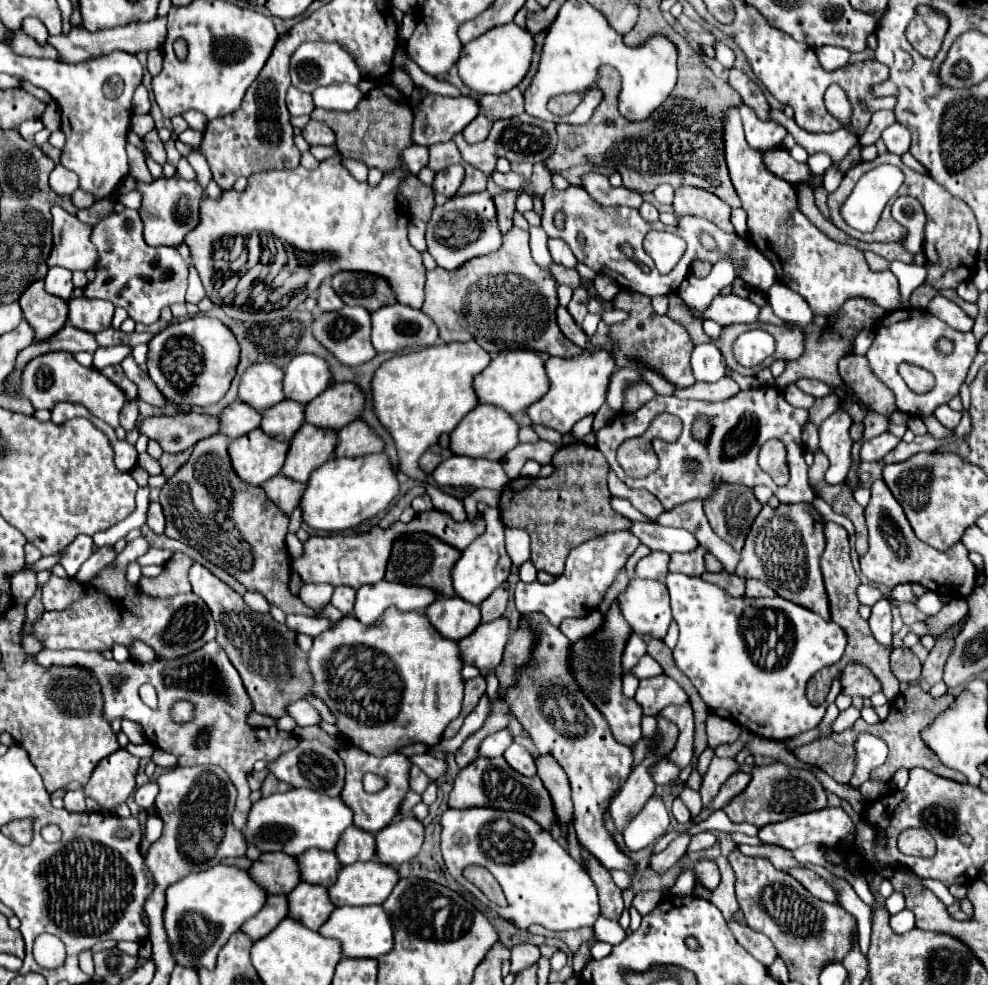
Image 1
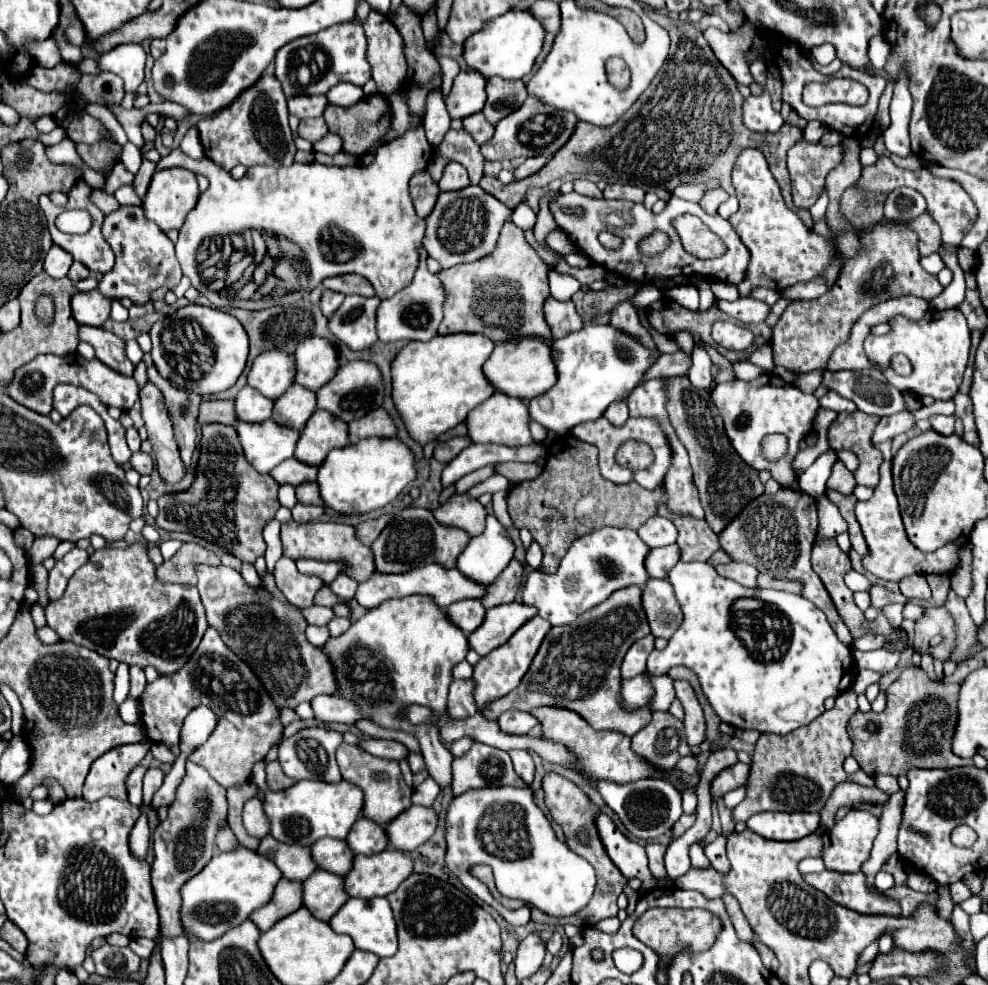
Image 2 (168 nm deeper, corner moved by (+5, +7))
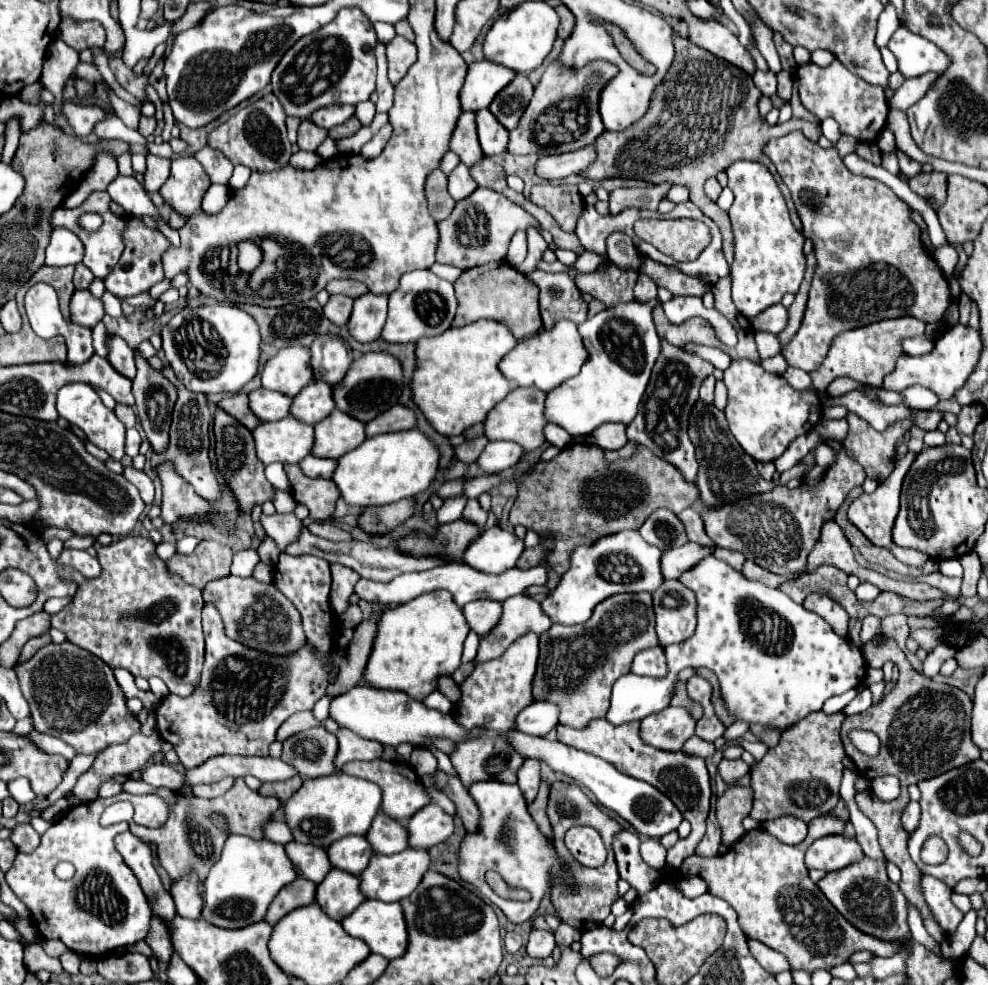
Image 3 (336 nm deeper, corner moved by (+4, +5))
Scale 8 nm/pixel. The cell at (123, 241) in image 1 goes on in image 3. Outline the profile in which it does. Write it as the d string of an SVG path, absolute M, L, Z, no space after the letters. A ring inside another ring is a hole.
M132 216L130 222L128 222L128 228L124 232L124 244L126 244L126 250L124 250L122 258L118 260L118 264L112 268L112 272L104 280L106 290L116 294L118 298L136 296L136 294L152 288L156 282L164 280L164 270L162 270L160 256L170 246L170 242L166 240L166 236L162 232L146 228L144 222L136 216Z

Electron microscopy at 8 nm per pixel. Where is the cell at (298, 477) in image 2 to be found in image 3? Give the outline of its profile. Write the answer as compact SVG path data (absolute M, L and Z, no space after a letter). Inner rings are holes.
M306 456L306 460L300 462L302 472L310 478L332 478L336 466L338 466L338 460L316 458L316 456Z

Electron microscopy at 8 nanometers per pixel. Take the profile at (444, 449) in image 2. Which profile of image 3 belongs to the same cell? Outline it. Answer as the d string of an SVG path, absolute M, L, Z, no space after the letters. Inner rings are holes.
M480 436L480 438L474 438L474 440L466 440L462 446L456 446L456 458L460 462L466 462L466 464L476 462L488 442L490 440L486 436Z

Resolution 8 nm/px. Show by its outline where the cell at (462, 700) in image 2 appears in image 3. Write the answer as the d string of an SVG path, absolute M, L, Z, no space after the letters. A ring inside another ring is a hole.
M440 676L436 690L440 690L444 696L448 696L452 702L458 702L458 686L448 676Z

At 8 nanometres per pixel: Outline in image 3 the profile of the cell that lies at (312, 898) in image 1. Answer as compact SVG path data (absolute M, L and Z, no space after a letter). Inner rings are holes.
M332 868L324 882L318 884L316 902L330 918L338 922L352 914L364 900L366 896L360 890L360 878L350 872Z

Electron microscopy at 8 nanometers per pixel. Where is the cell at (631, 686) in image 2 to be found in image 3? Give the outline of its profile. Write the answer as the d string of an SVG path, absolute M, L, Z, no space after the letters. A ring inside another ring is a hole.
M714 556L702 560L698 568L684 572L680 580L690 590L694 590L698 600L696 632L690 640L666 648L666 658L670 668L666 680L654 680L636 674L626 674L616 680L612 690L612 704L606 716L610 724L642 720L650 714L664 710L670 704L670 688L676 684L682 666L712 670L720 680L726 708L738 720L748 720L752 724L760 722L780 730L786 730L798 720L806 718L808 714L818 712L830 696L844 694L846 690L856 688L858 684L864 682L866 660L862 656L862 650L850 638L842 638L834 634L830 624L826 624L818 614L808 612L804 606L790 600L784 592L768 588L758 580L748 580L740 570L734 570L732 566L728 566L726 562Z

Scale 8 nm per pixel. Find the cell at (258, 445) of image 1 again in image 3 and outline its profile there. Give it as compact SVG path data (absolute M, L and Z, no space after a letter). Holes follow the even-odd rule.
M286 416L278 422L262 422L254 432L256 452L264 464L298 464L314 446L314 426Z

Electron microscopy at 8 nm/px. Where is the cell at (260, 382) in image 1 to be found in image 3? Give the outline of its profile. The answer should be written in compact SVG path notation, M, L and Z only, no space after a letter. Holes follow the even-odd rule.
M288 346L284 354L272 356L262 370L262 386L268 390L296 396L314 378L310 368L310 350L304 346Z

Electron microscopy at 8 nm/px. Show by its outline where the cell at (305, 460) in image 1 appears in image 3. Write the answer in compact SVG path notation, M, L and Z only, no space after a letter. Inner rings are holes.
M338 408L332 412L330 418L318 422L314 428L316 442L312 454L322 458L340 458L366 440L364 422L350 418L346 412L340 412Z

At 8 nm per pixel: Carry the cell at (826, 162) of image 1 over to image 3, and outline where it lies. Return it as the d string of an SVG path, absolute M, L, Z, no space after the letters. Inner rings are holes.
M830 118L822 120L822 122L820 122L820 126L822 126L822 134L824 134L832 144L836 144L836 142L838 142L838 138L842 136L842 134L840 134L840 130L838 130L838 124L836 124L834 120L830 120Z

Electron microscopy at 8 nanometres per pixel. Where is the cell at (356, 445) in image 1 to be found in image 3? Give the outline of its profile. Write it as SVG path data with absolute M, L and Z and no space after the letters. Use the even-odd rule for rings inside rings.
M396 404L394 408L382 412L380 416L376 416L374 420L370 420L366 424L366 436L410 430L414 426L416 426L416 414L410 408L406 408L402 404Z

